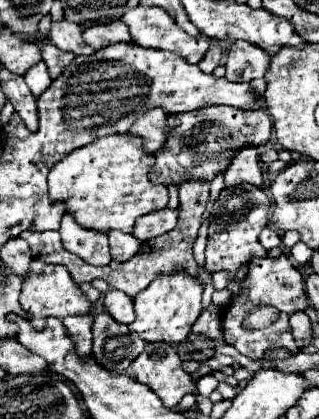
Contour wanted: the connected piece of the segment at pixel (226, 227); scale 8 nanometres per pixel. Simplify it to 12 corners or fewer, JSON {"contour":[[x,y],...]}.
{"contour":[[258,186],[222,190],[212,206],[206,270],[266,256],[270,200]]}

